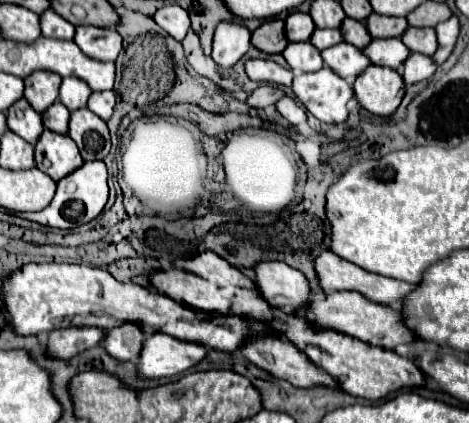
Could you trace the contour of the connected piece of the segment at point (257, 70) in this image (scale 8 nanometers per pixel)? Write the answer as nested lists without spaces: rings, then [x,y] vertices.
[[[248,60],[246,62],[246,72],[250,80],[254,82],[266,82],[266,84],[280,84],[280,86],[290,86],[292,84],[292,72],[278,66],[272,60]]]

